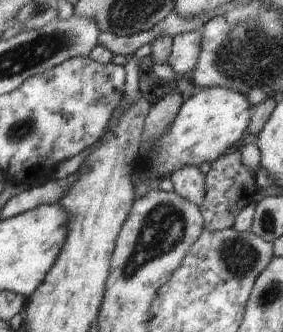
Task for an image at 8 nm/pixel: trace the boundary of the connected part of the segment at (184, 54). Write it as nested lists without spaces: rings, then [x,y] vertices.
[[[187,31],[172,37],[172,49],[167,59],[177,76],[194,70],[200,55],[202,31]]]

